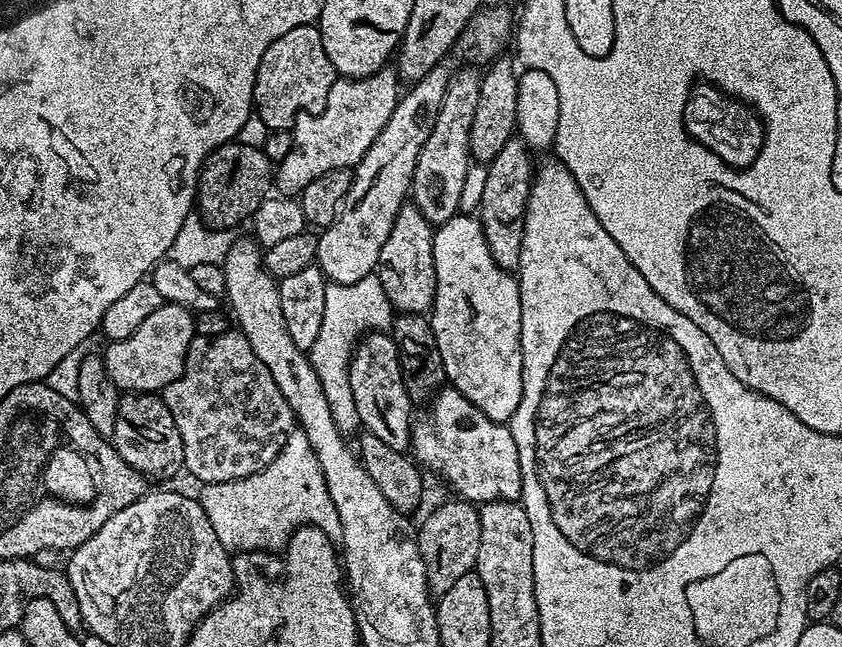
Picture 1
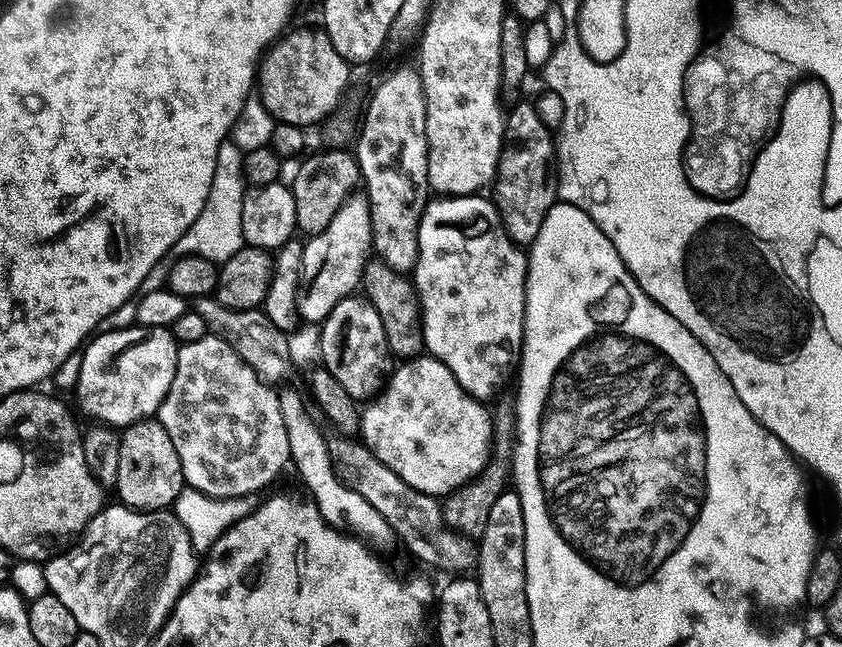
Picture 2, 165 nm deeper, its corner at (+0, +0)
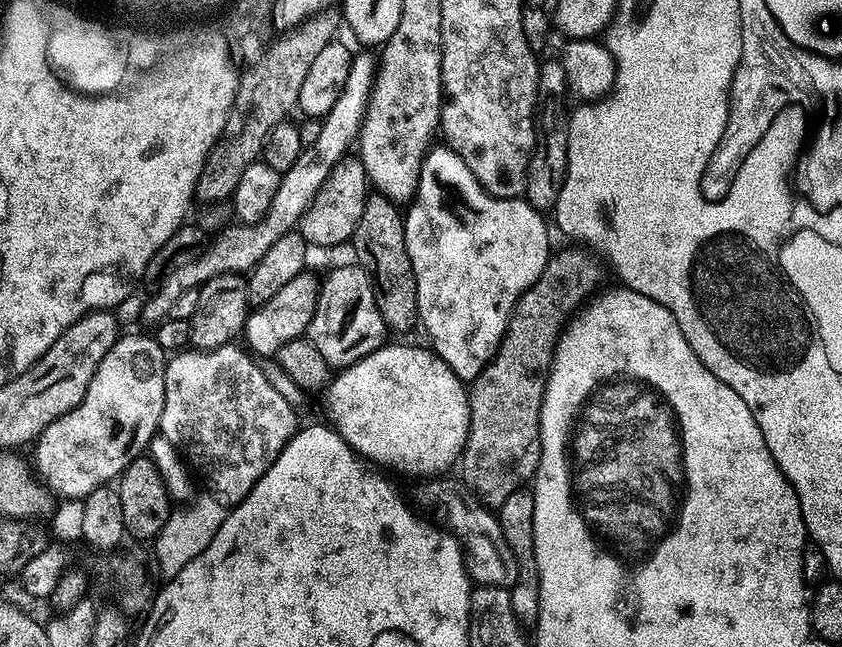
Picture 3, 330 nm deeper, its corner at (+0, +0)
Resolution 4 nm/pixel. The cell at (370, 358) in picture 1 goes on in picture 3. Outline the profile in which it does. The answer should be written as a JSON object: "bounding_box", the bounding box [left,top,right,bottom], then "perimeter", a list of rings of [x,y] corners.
{"bounding_box":[306,262,386,370],"perimeter":[[[349,262],[319,281],[314,318],[306,336],[326,358],[332,370],[349,368],[354,362],[366,358],[366,354],[384,347],[386,329],[382,314],[378,314],[372,283],[363,268]]]}

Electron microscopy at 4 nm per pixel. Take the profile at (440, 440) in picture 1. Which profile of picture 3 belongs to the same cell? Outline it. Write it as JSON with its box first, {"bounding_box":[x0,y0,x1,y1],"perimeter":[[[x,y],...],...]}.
{"bounding_box":[322,343,470,478],"perimeter":[[[385,343],[384,347],[366,354],[366,358],[354,362],[349,368],[339,369],[331,377],[322,398],[328,403],[327,419],[331,427],[340,433],[357,457],[365,461],[373,460],[384,468],[393,468],[408,476],[436,478],[447,473],[444,471],[451,464],[453,467],[464,454],[470,430],[468,388],[465,381],[460,380],[431,347]]]}

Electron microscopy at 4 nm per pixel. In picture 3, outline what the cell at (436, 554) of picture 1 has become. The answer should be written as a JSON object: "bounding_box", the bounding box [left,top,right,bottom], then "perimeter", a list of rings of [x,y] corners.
{"bounding_box":[458,248,600,510],"perimeter":[[[564,248],[561,252],[553,251],[549,255],[548,264],[542,270],[538,282],[526,289],[513,306],[504,337],[492,355],[491,362],[470,381],[470,430],[464,454],[458,461],[458,469],[464,475],[463,483],[472,495],[489,509],[499,510],[502,502],[510,498],[510,494],[525,487],[535,477],[540,461],[540,407],[544,401],[544,381],[552,366],[556,342],[560,339],[570,313],[585,301],[589,295],[587,292],[600,278],[595,262],[587,256],[587,251],[584,252],[576,248]]]}

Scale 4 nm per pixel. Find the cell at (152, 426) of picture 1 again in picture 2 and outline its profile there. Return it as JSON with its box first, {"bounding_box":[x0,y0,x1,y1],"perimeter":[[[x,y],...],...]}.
{"bounding_box":[114,419,185,512],"perimeter":[[[159,419],[140,420],[123,429],[118,454],[118,478],[114,485],[119,503],[138,512],[158,512],[175,505],[178,494],[185,488],[182,462],[178,462],[178,450],[170,442],[170,434],[160,425]]]}

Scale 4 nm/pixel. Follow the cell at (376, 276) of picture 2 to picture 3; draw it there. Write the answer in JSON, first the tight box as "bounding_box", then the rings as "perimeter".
{"bounding_box":[350,194,420,333],"perimeter":[[[379,194],[369,195],[366,206],[362,210],[362,219],[358,221],[358,230],[352,235],[350,248],[356,251],[355,263],[368,273],[374,298],[378,302],[378,314],[382,314],[382,322],[389,333],[408,332],[417,327],[420,319],[418,298],[416,297],[416,275],[410,262],[410,254],[404,241],[404,216],[395,203]]]}

